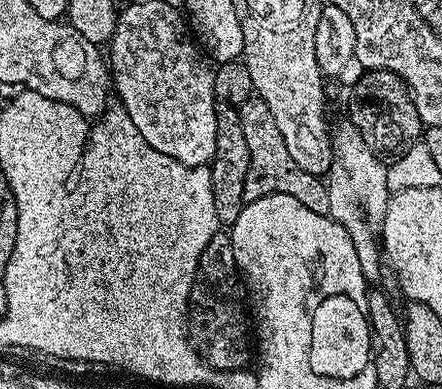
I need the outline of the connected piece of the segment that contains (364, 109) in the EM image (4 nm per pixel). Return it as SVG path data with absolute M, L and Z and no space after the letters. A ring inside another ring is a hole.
M387 68L366 70L349 92L349 123L353 124L354 129L362 135L364 142L373 150L375 156L397 158L403 156L413 144L419 143L424 125L414 100L410 97L410 90L405 80L401 80Z

